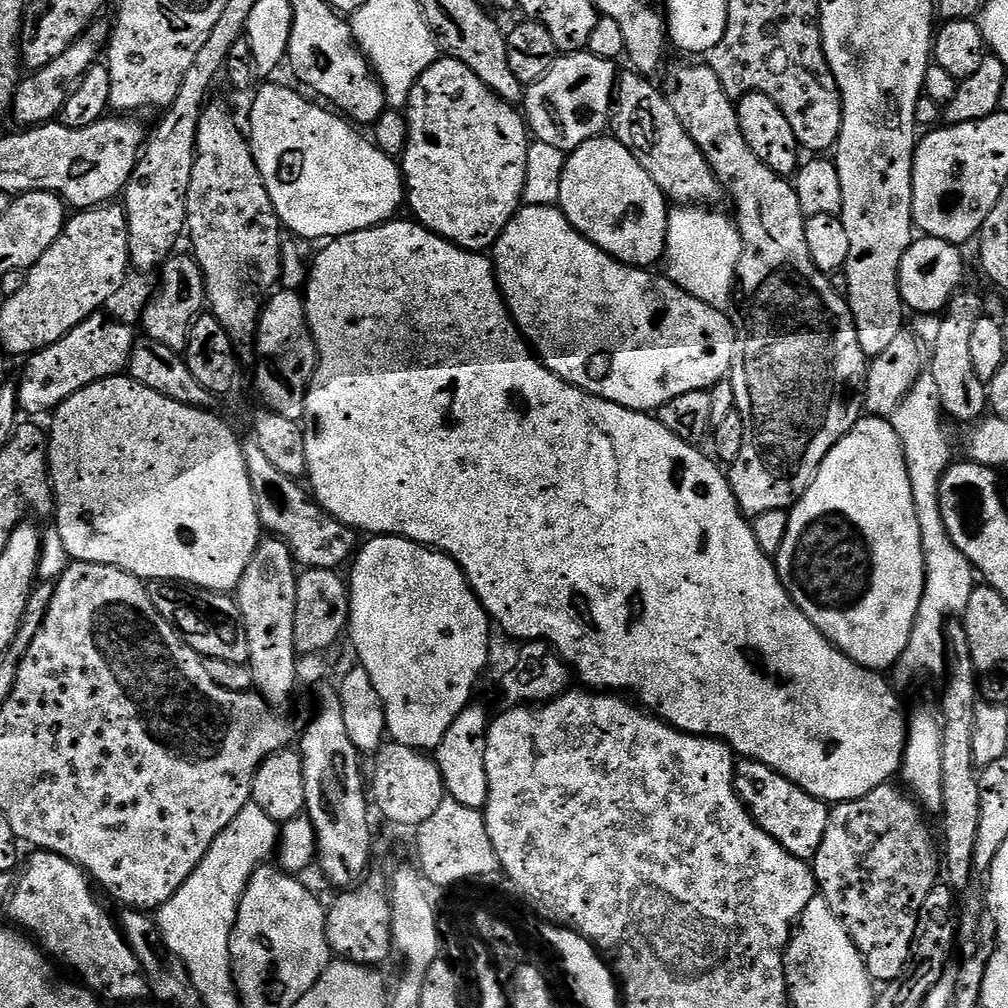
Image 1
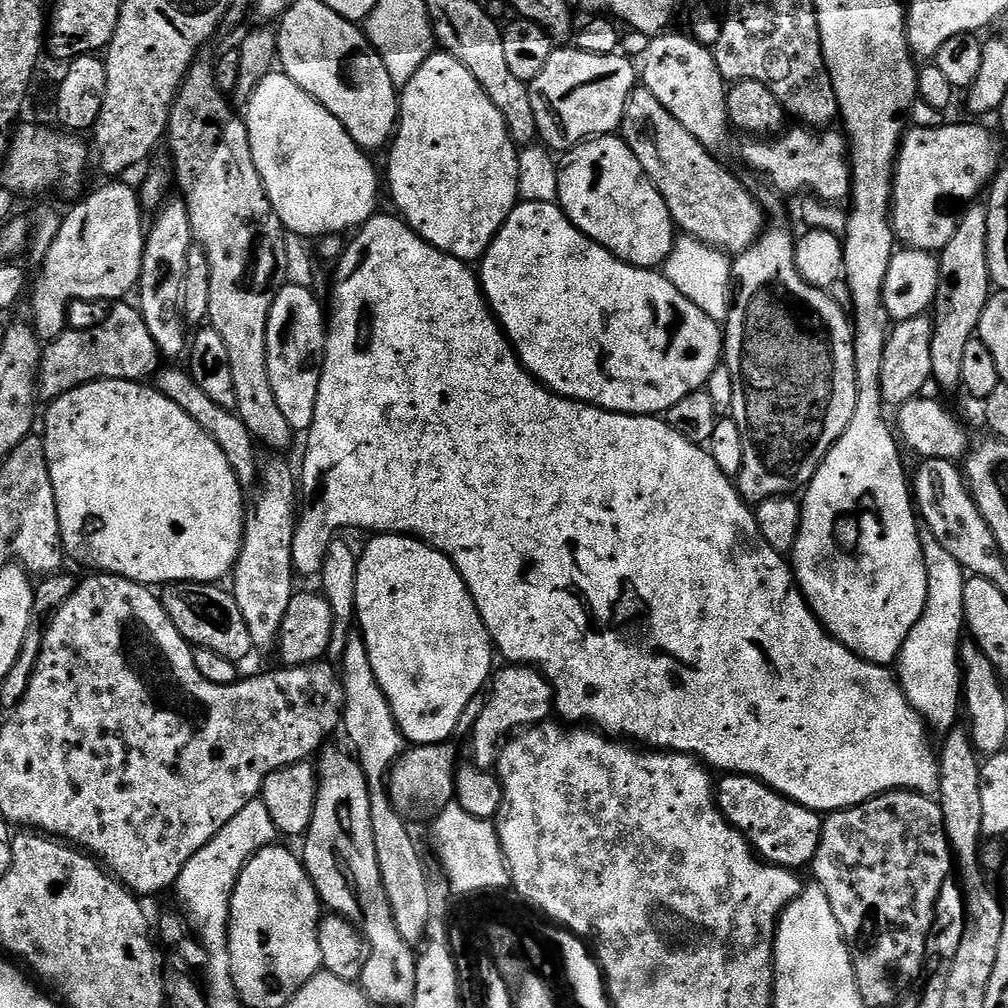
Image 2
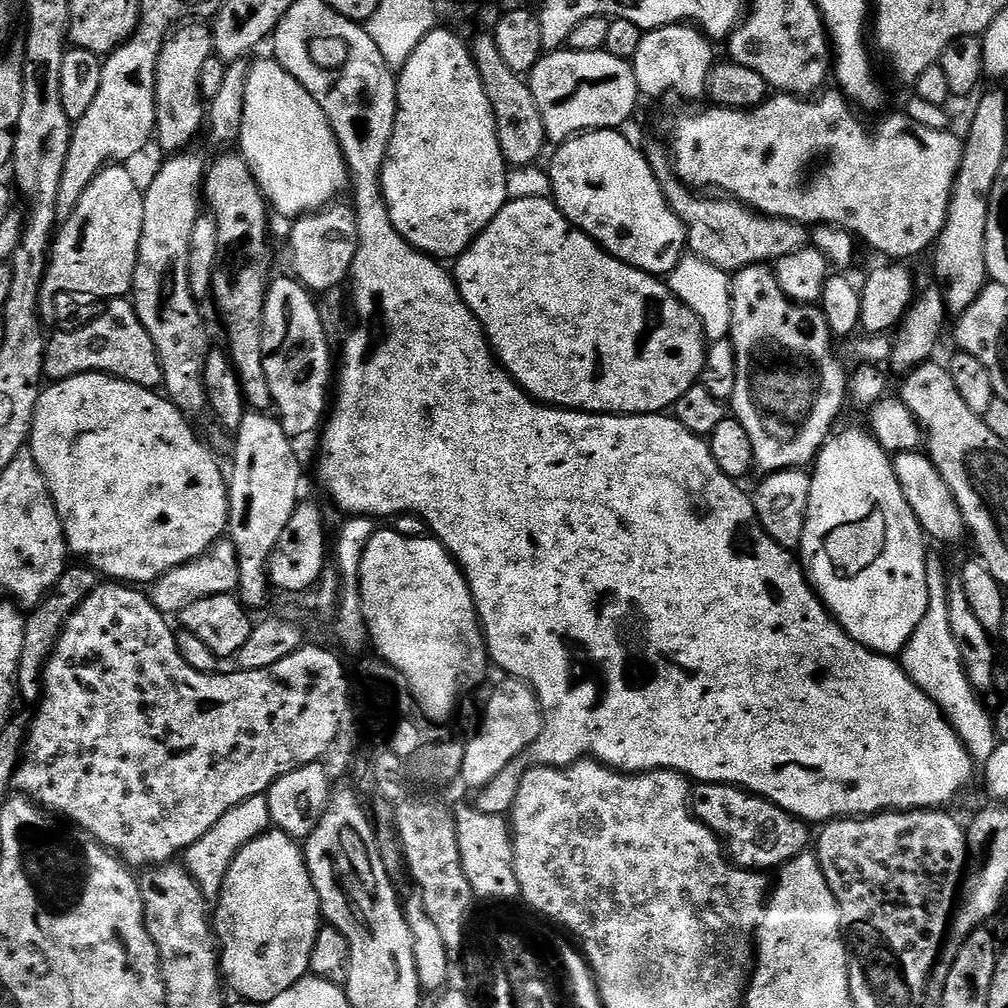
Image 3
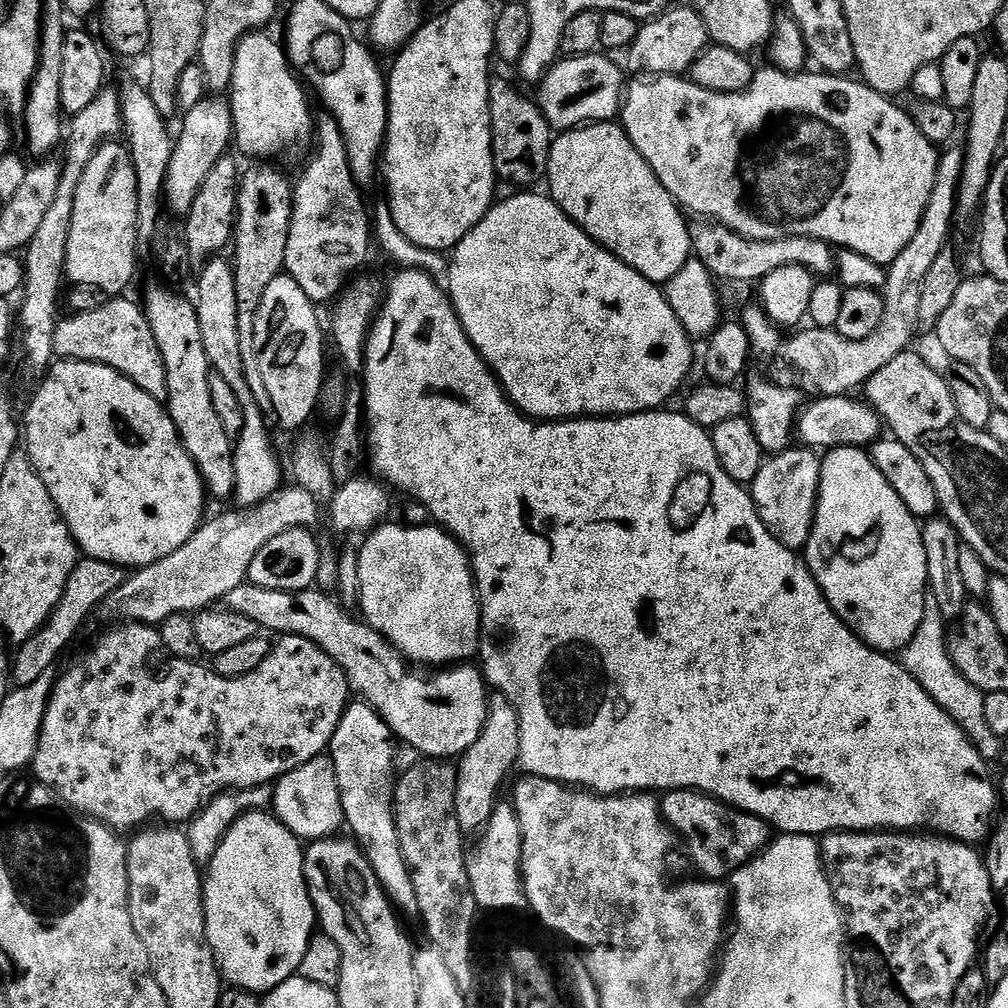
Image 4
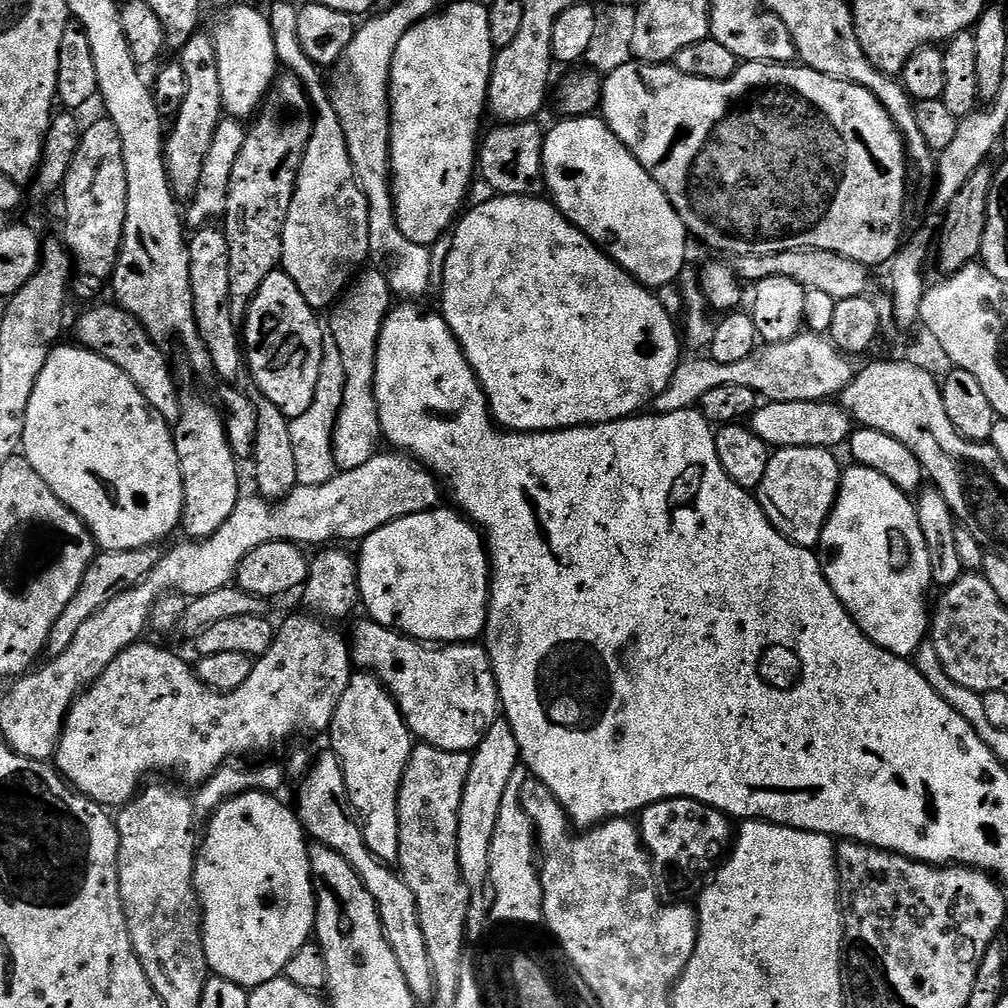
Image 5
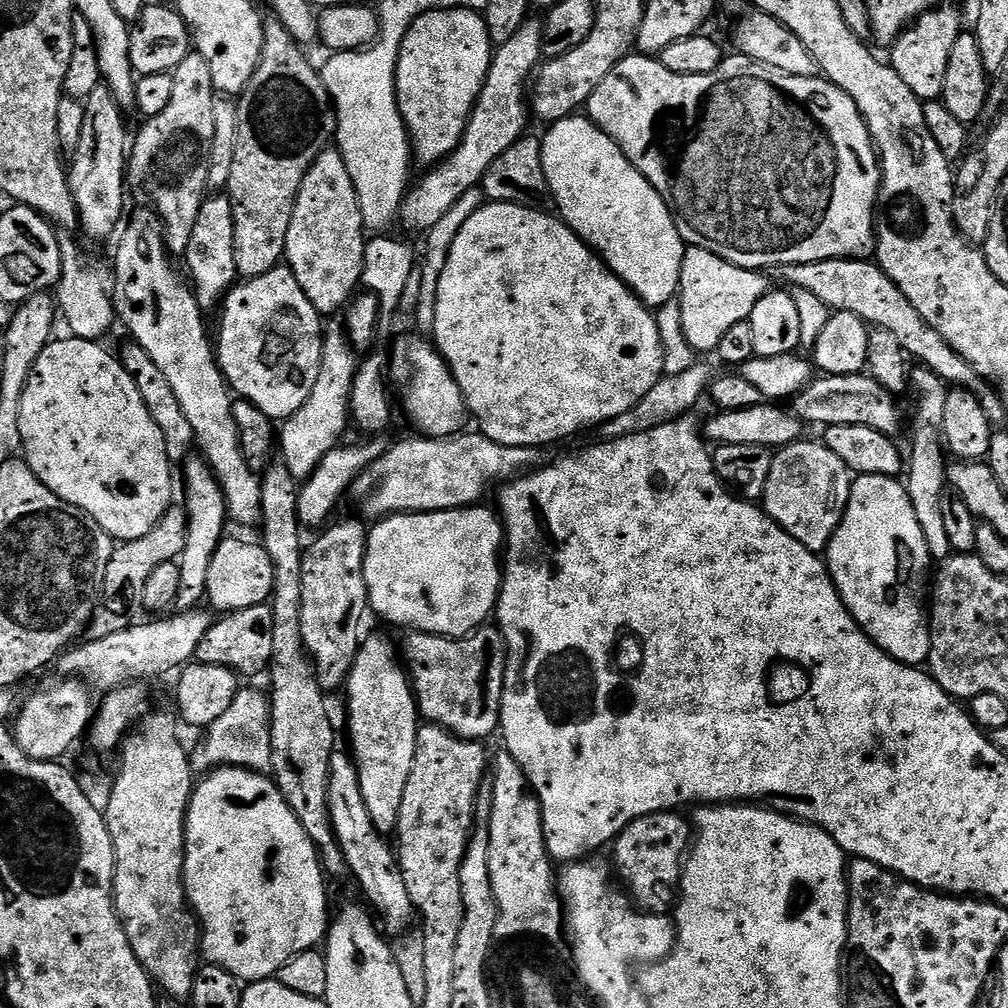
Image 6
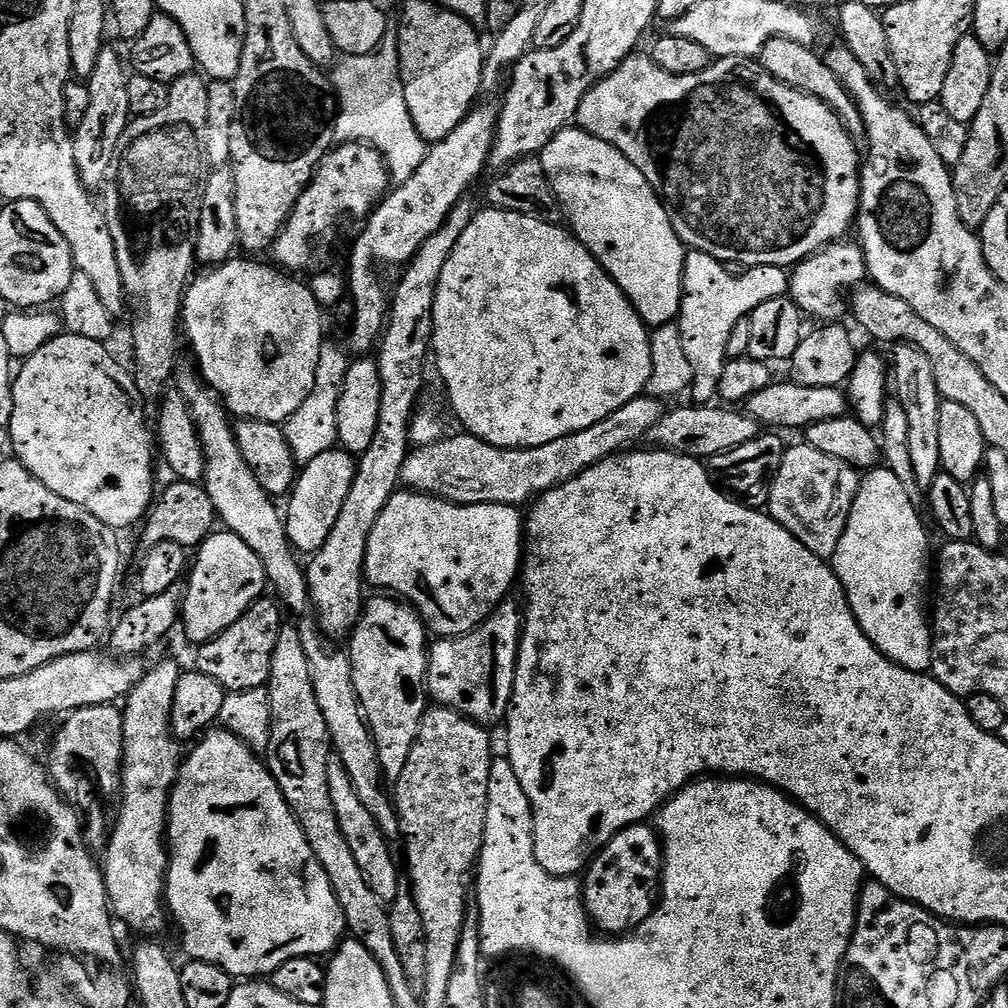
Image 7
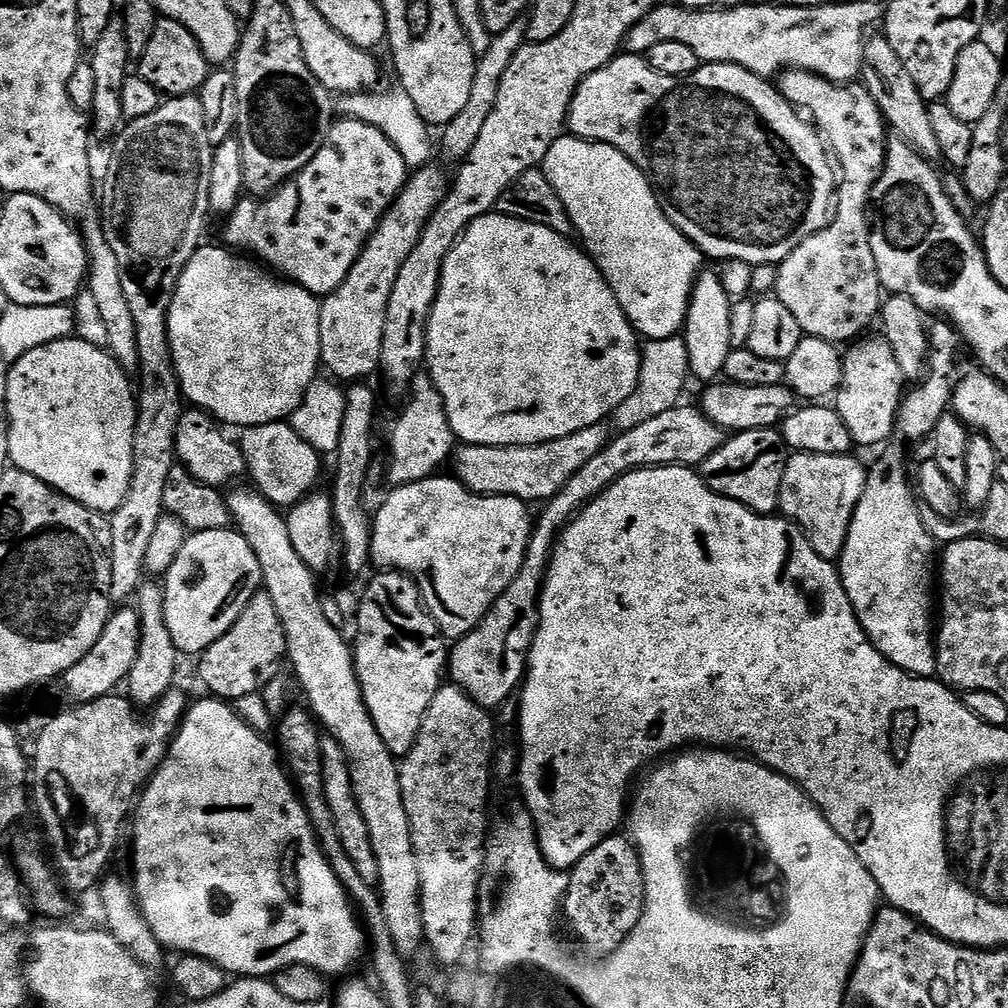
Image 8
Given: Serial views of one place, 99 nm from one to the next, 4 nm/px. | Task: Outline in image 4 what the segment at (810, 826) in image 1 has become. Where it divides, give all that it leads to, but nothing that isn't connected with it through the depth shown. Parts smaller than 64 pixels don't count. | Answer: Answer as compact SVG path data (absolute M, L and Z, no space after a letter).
M676 788L663 793L660 815L677 837L684 839L692 860L707 879L717 882L731 877L760 855L773 839L773 829L762 818L743 812L692 788Z

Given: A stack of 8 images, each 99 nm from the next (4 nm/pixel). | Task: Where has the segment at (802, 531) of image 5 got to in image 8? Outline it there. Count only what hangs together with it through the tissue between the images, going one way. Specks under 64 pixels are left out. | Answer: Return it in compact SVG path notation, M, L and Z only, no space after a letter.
M797 452L789 455L788 465L782 474L779 511L801 528L812 549L824 560L839 561L842 550L846 546L846 538L850 530L850 522L854 518L854 510L862 498L866 468L865 465L860 465L854 457L855 455L852 454L835 456L834 454Z

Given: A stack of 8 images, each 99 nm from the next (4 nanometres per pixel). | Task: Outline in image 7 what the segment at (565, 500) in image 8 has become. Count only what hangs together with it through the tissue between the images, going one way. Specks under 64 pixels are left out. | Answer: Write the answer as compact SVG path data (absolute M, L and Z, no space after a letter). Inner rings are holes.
M689 406L665 411L663 418L650 430L647 439L655 447L665 448L667 452L677 452L683 456L695 456L704 462L738 446L746 446L753 438L761 435L762 426L747 411L732 406ZM505 599L465 636L437 639L428 650L426 692L442 708L461 712L476 724L493 726L505 719L512 706L516 663L520 653L520 633L524 631L521 605Z

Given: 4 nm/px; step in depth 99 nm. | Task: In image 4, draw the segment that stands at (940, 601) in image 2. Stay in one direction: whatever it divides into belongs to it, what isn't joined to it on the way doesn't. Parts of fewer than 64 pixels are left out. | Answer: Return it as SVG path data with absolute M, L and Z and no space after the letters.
M928 599L924 603L924 617L914 638L910 638L910 642L898 653L900 665L911 674L914 682L922 686L922 690L926 690L926 694L930 694L930 698L934 698L938 706L942 706L942 710L946 710L946 714L950 714L950 718L954 718L958 727L972 739L972 745L978 750L980 757L995 762L1004 752L1005 741L994 734L994 730L986 722L983 713L984 693L966 682L966 678L962 678L962 674L954 666L948 649L949 635L950 628L944 615L938 610L938 602Z

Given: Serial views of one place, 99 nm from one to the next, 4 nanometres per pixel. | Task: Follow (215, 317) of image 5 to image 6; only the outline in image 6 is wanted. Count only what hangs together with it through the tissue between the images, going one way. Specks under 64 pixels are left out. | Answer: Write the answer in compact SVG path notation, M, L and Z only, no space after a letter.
M212 194L202 202L190 234L190 246L183 252L182 260L188 263L187 275L198 306L206 314L215 313L238 280L234 258L234 210L227 195Z

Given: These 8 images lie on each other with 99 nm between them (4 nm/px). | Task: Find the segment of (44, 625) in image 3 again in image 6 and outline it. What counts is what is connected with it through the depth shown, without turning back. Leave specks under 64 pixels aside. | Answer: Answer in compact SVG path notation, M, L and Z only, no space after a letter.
M172 506L157 522L154 530L150 530L150 534L137 540L117 543L112 549L110 566L106 566L102 599L88 621L87 635L94 640L110 638L110 634L118 634L118 630L126 630L137 623L144 612L142 590L146 590L146 581L150 579L150 574L154 574L154 570L166 562L179 561L182 550L186 550L187 541L188 514L183 507Z

